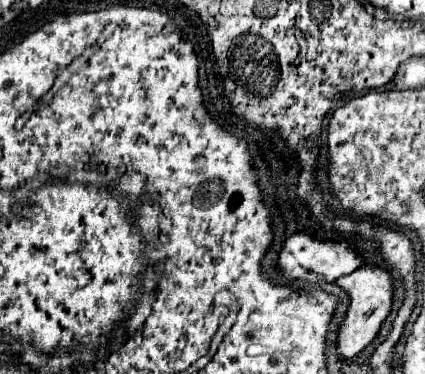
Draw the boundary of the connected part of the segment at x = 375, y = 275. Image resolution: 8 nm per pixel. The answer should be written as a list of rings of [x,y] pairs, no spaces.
[[[366,264],[352,274],[346,274],[336,280],[336,284],[348,292],[350,296],[350,310],[348,316],[344,318],[340,336],[338,336],[338,350],[344,358],[352,358],[360,354],[380,332],[386,316],[392,310],[392,300],[394,300],[394,278],[384,266],[376,264]]]

